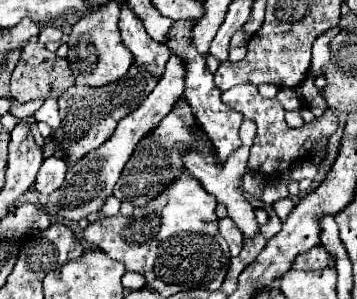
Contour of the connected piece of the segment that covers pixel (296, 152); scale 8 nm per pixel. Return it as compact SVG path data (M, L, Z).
M242 84L242 86L234 86L226 92L222 92L222 102L240 112L244 118L254 120L254 124L258 126L252 150L250 150L250 160L248 160L248 170L256 172L256 174L280 174L286 172L294 160L298 160L300 156L308 154L318 142L320 138L330 138L330 134L336 130L338 126L338 118L334 116L332 110L326 110L316 122L312 124L304 124L302 128L288 128L286 120L284 120L284 108L280 106L280 102L276 98L268 100L268 98L260 98L258 88L252 84Z

